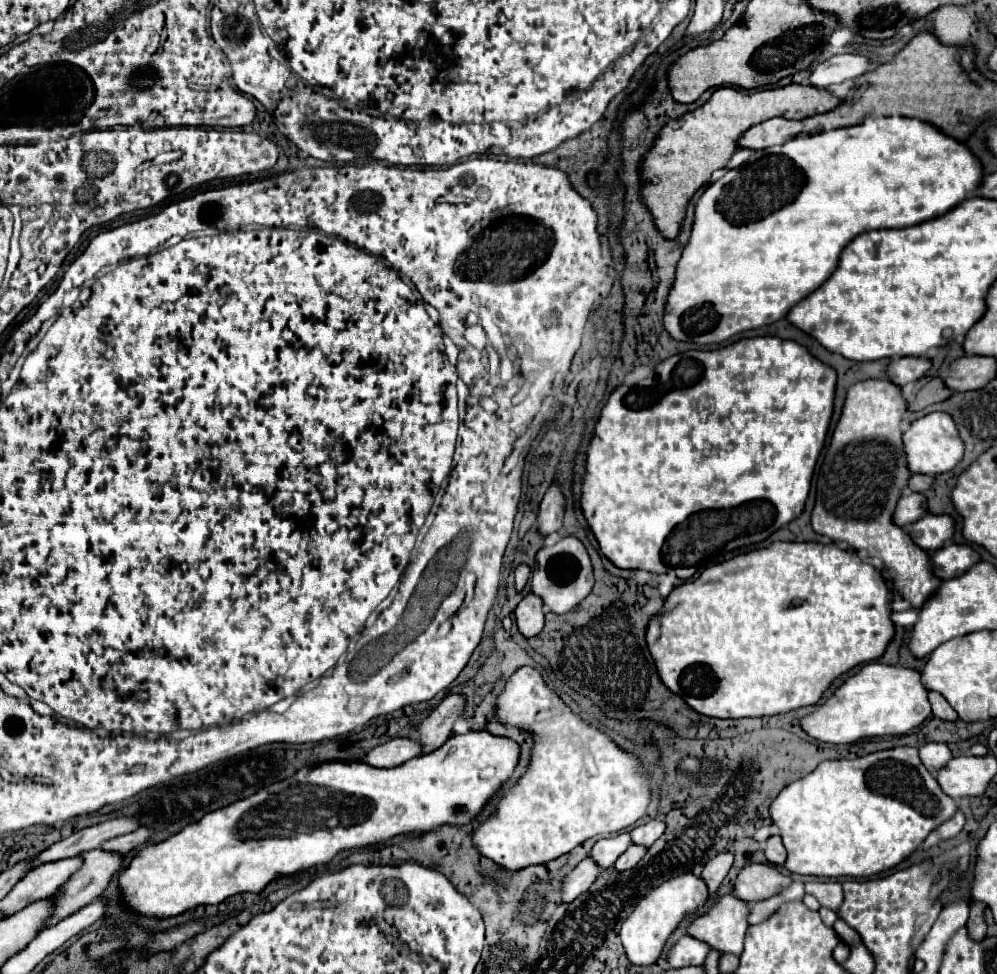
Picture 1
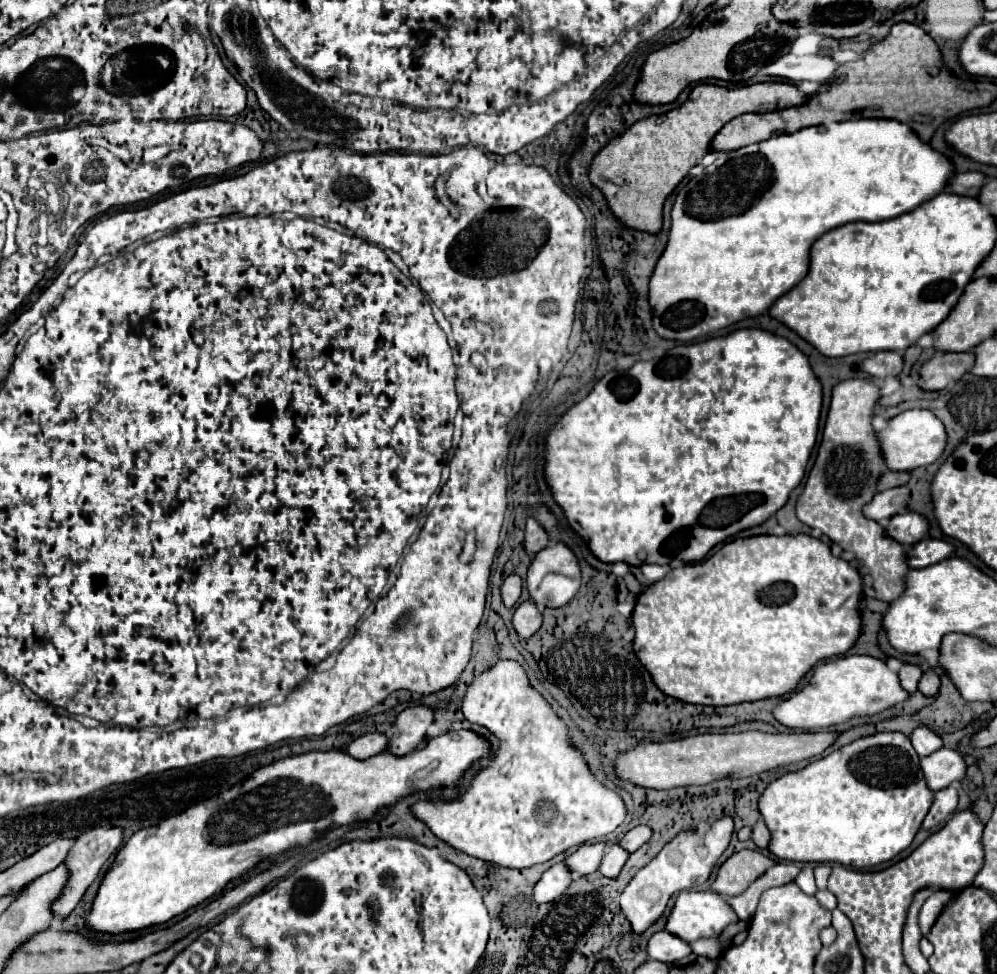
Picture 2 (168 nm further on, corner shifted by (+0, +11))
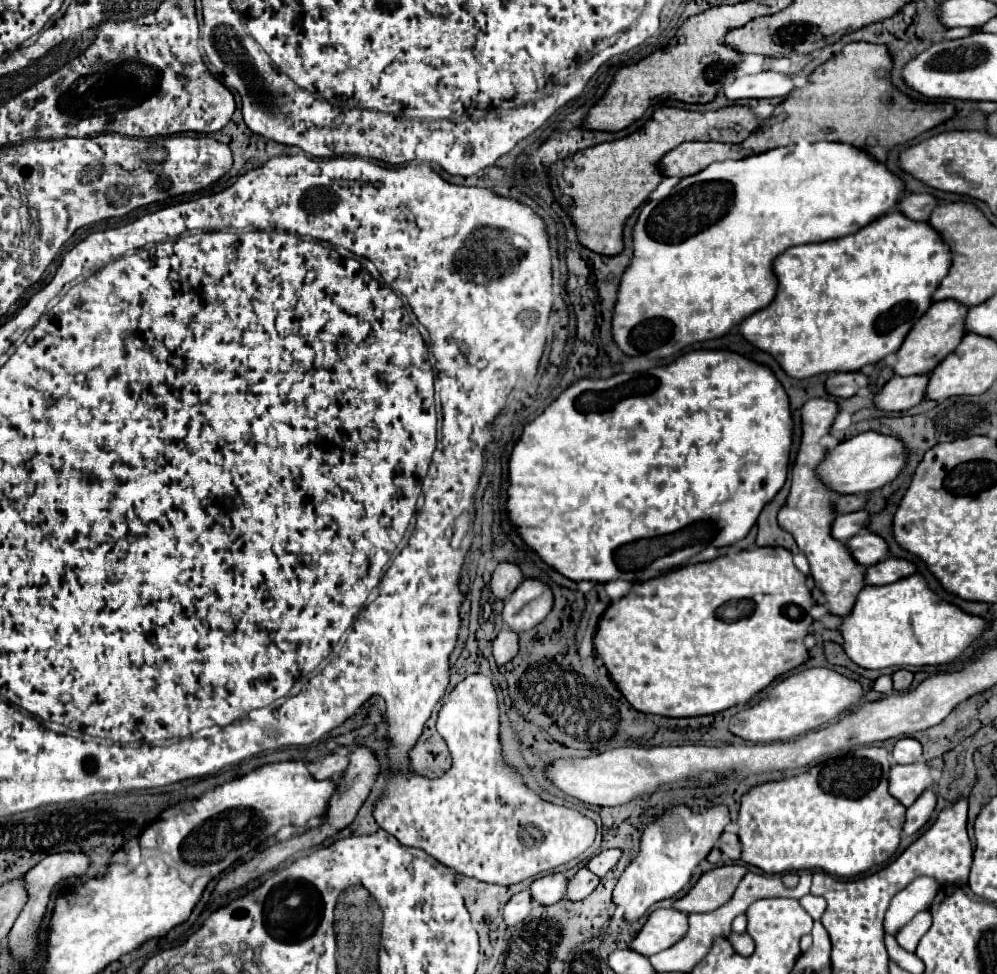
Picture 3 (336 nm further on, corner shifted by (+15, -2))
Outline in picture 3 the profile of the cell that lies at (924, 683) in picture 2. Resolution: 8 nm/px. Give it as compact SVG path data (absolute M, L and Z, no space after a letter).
M900 669L900 671L896 671L894 675L892 675L892 683L894 683L894 691L906 691L908 687L910 687L910 683L912 683L912 673L910 671L906 671L906 669Z

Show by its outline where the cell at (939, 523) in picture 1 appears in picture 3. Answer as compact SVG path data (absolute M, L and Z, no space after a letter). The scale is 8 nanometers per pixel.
M864 529L856 537L848 539L846 547L850 549L852 559L862 567L868 567L868 565L874 565L876 561L882 561L886 557L886 553L888 553L884 539L874 535L868 529Z

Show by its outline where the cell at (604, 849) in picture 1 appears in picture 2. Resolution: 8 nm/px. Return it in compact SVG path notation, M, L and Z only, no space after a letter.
M601 840L601 842L585 842L581 844L567 860L567 868L571 868L571 872L577 872L581 876L585 874L591 874L599 868L601 860L603 860L603 854L609 850L609 842Z

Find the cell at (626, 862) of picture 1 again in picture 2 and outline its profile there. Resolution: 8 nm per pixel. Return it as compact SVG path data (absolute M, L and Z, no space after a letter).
M613 844L611 848L609 848L609 852L603 856L603 862L601 862L601 866L599 866L599 872L603 874L603 876L611 876L611 878L617 878L619 876L619 872L621 872L621 868L623 868L623 864L627 862L627 858L629 858L629 852L627 850L623 850L619 844Z

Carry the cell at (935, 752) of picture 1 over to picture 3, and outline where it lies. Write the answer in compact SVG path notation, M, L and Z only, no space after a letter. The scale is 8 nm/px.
M902 737L896 741L892 757L896 763L916 763L922 761L922 745L912 737Z

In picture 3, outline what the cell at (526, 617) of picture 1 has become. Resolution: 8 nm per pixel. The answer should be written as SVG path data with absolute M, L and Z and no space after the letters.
M502 629L492 643L492 655L496 659L496 665L498 667L506 665L516 657L516 653L518 653L518 635L508 633L508 629Z

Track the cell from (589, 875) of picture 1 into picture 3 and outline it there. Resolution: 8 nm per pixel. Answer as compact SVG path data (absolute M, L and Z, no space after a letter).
M522 891L518 895L514 895L506 907L504 907L504 923L508 927L520 923L528 913L532 911L532 899L528 897L528 891Z

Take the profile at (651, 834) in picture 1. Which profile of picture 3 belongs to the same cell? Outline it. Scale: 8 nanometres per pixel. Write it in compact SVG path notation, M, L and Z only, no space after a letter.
M608 849L608 851L602 851L596 857L592 857L586 863L586 869L590 869L598 877L604 877L618 863L618 859L620 859L620 849Z

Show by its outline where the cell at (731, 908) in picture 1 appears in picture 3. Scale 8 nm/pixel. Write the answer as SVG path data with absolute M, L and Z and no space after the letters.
M656 909L650 913L638 935L630 941L630 949L644 957L656 955L684 937L688 931L686 921L688 917L676 909Z

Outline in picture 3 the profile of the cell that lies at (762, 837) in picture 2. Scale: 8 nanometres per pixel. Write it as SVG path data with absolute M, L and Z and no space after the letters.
M724 831L716 843L716 847L730 859L738 861L740 859L740 843L738 843L738 835L736 833L730 833L730 831Z

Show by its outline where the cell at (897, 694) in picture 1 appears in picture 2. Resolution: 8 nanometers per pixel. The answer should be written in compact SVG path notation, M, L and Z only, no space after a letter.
M841 656L817 664L813 668L811 680L789 694L789 698L783 700L773 710L773 714L781 724L789 728L835 728L847 724L851 718L875 716L887 708L903 704L909 700L909 696L911 694L899 682L899 674L889 670L883 660L873 656Z

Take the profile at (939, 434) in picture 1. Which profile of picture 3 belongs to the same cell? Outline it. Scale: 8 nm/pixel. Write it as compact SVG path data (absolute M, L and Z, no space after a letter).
M868 431L850 437L838 443L834 449L830 449L816 467L816 475L820 477L820 481L824 481L824 485L828 485L830 491L840 495L850 495L850 493L856 495L856 493L870 493L890 483L902 471L904 463L906 463L906 449L902 441Z

